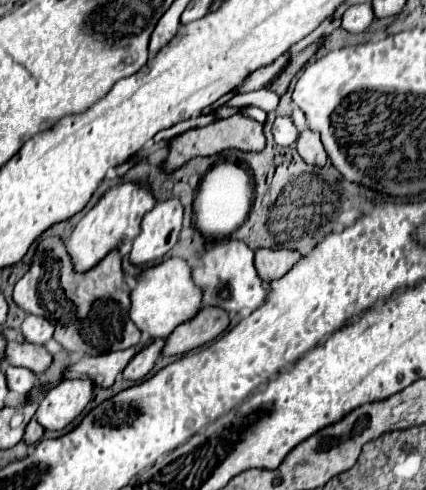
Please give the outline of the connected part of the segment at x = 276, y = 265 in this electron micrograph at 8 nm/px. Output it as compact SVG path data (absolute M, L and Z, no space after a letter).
M262 248L256 252L254 264L256 264L258 276L264 282L272 282L272 280L282 278L288 270L292 270L292 266L300 258L302 256L298 252L292 252L292 250L266 250L266 248Z

